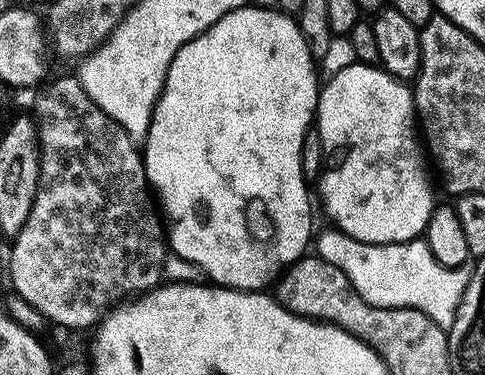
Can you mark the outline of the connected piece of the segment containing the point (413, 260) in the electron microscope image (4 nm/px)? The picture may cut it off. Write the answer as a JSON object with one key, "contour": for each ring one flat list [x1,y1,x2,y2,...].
{"contour":[[423,239,404,245,366,245,351,241,349,247,359,256,359,265,350,266,347,278,365,303,382,309,416,309,450,331,459,314,463,292,467,290,466,272,445,268]]}

